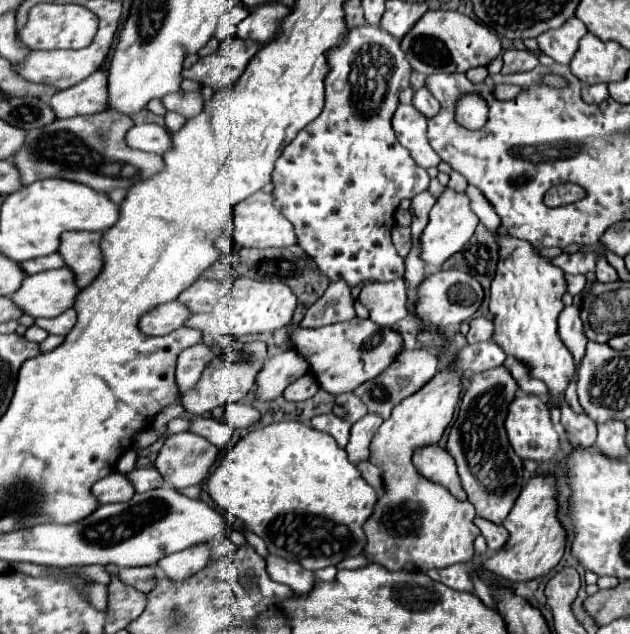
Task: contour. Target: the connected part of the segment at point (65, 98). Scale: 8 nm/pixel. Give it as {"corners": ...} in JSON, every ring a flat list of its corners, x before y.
{"corners":[[99,68,83,82,53,94,49,104,57,114,57,118,73,118,101,112,105,106,105,96,107,96,107,72]]}

